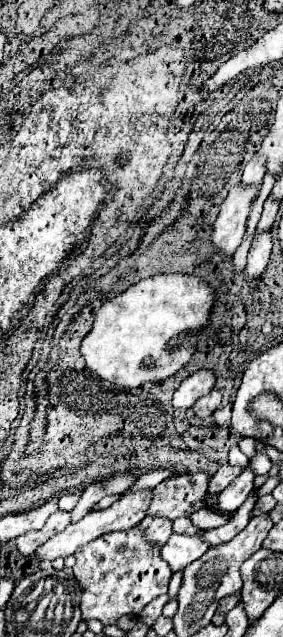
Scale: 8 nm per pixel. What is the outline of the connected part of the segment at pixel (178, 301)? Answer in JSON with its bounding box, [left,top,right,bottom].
[81,273,213,387]

